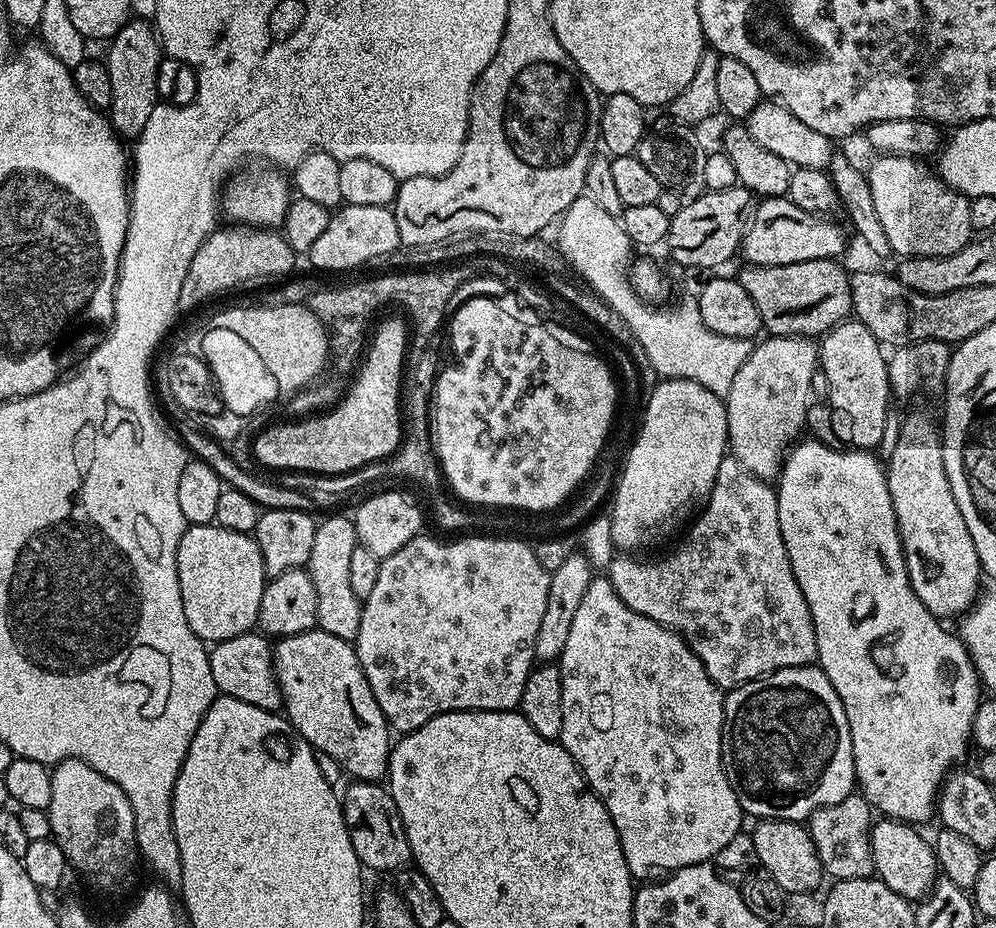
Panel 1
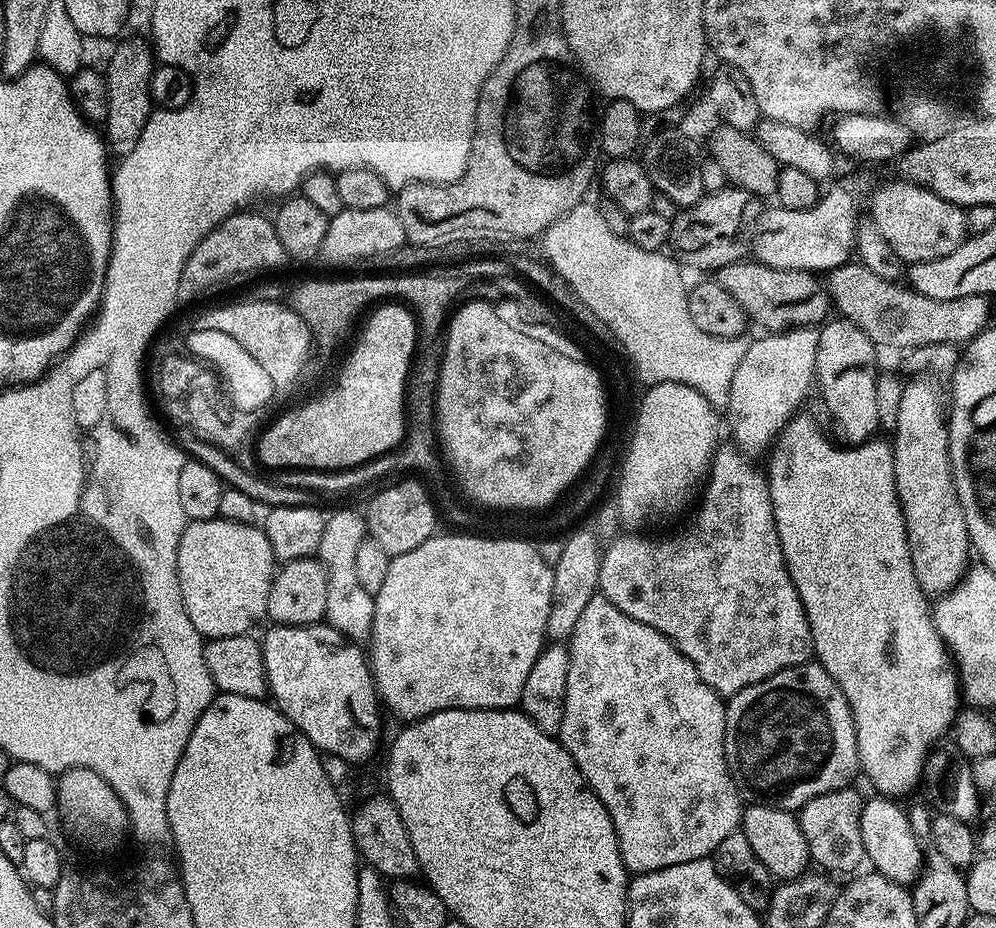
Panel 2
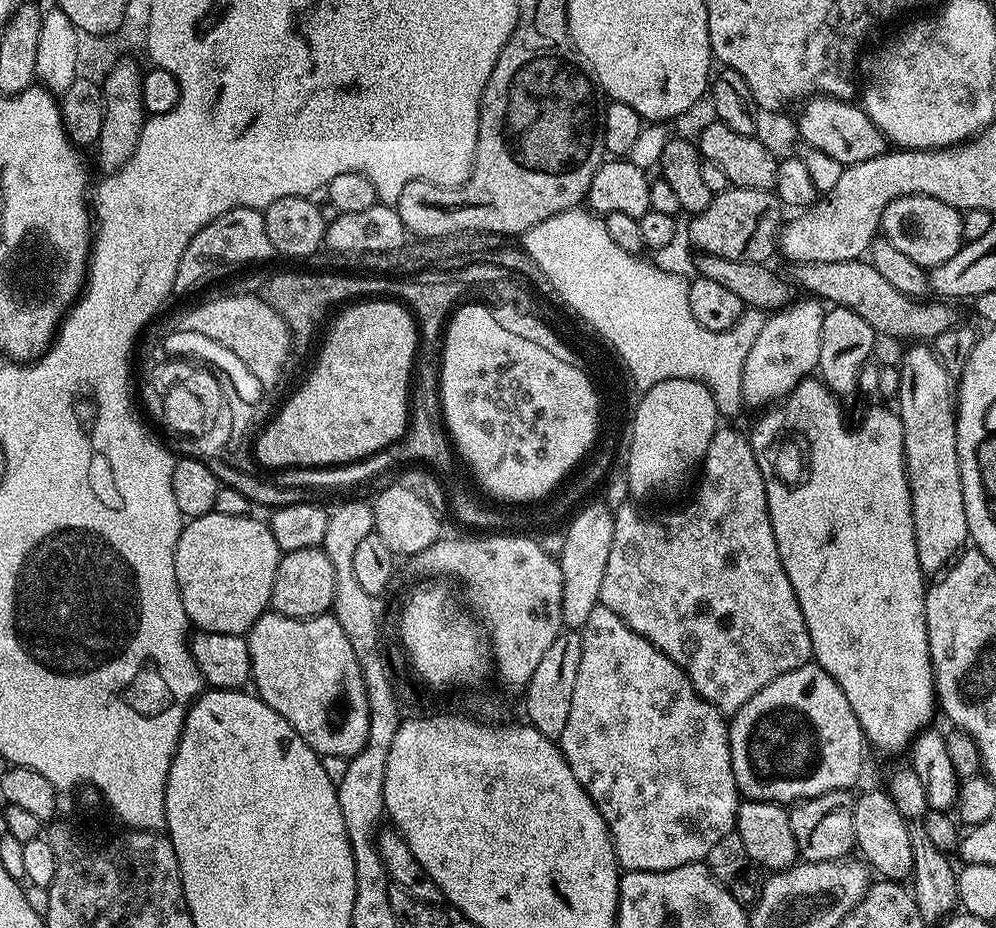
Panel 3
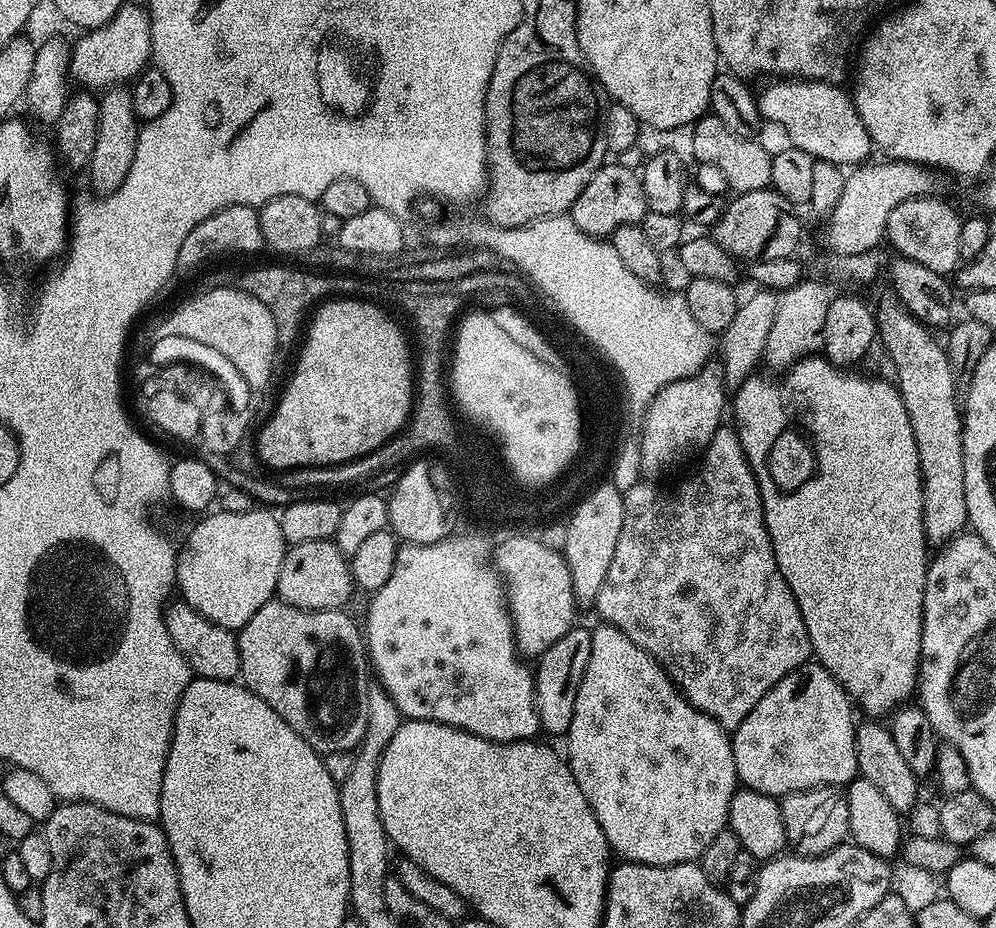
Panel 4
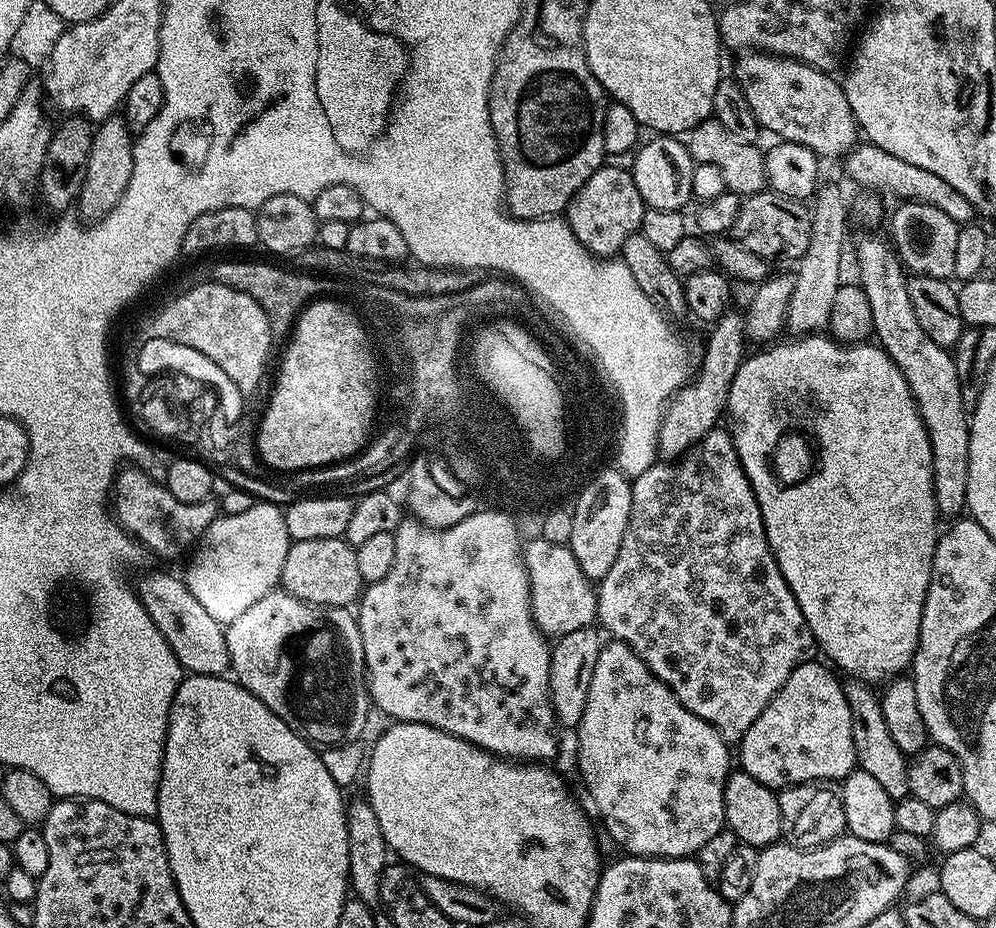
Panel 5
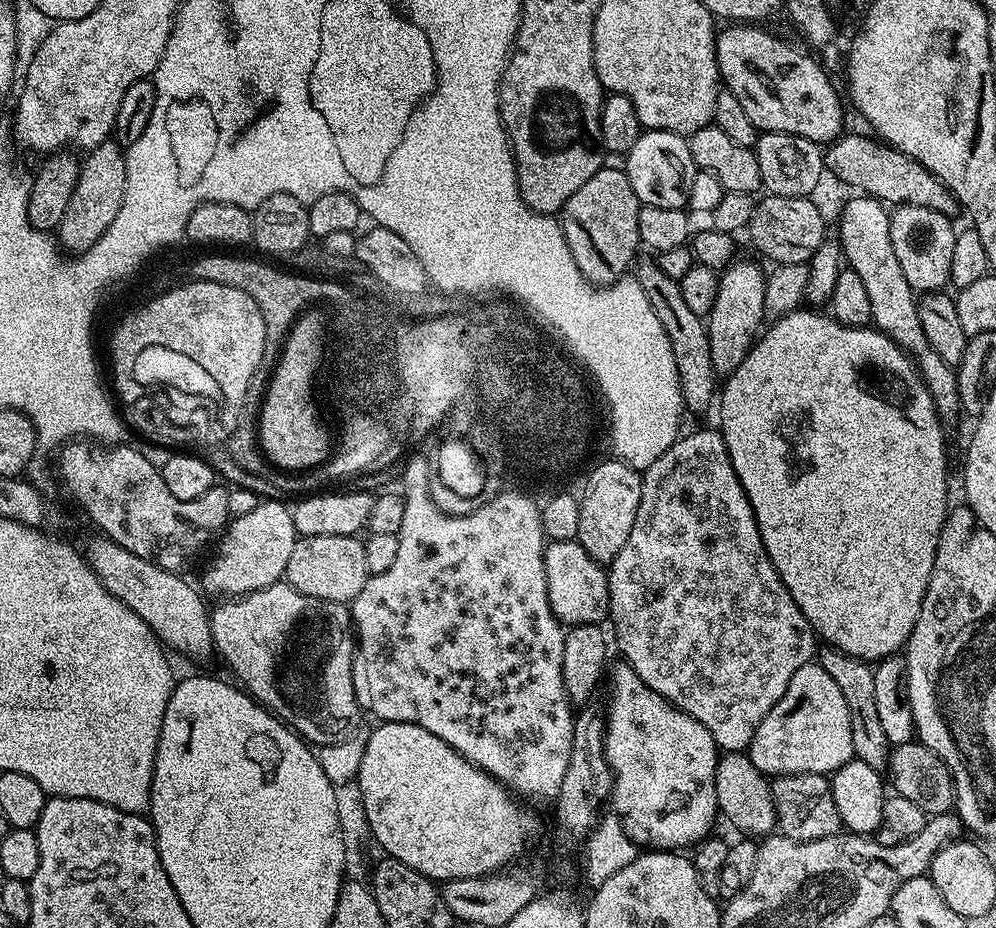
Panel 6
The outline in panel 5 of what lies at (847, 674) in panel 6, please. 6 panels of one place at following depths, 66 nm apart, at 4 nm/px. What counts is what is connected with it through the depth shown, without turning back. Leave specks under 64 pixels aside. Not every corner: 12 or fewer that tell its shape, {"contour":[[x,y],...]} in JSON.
{"contour":[[843,681],[856,768],[893,801],[909,795],[898,750],[877,689]]}

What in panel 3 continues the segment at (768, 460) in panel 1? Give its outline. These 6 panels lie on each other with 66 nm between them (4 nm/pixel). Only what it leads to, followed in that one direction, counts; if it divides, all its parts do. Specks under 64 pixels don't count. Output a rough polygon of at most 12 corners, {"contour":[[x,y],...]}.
{"contour":[[825,305],[773,311],[742,372],[747,407],[789,396],[820,367]]}

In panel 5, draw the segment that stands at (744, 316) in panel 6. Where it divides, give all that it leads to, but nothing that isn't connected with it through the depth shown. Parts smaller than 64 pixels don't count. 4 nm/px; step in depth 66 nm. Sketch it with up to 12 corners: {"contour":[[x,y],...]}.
{"contour":[[744,316],[711,325],[700,373],[660,423],[679,458],[721,423],[746,358]]}

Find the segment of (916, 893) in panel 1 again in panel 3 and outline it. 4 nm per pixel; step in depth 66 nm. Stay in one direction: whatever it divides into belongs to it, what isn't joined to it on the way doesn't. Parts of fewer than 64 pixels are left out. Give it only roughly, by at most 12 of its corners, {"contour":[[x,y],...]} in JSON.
{"contour":[[887,791],[856,796],[854,838],[877,877],[911,877],[908,824]]}

